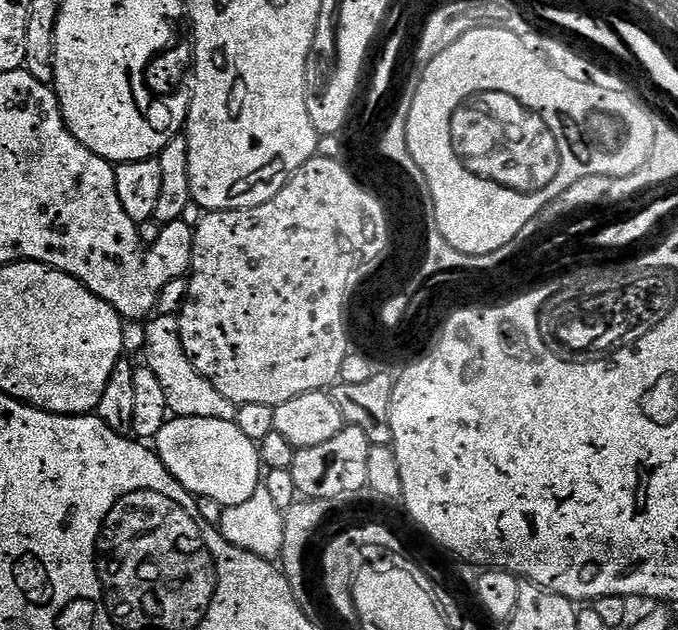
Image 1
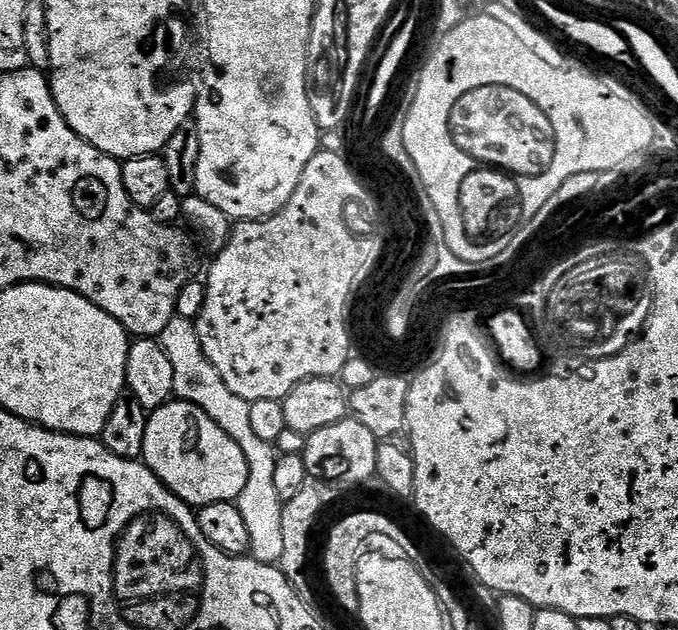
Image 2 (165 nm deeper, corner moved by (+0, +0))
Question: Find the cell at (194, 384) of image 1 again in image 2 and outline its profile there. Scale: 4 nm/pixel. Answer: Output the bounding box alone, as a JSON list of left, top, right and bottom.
[158,315,284,565]

